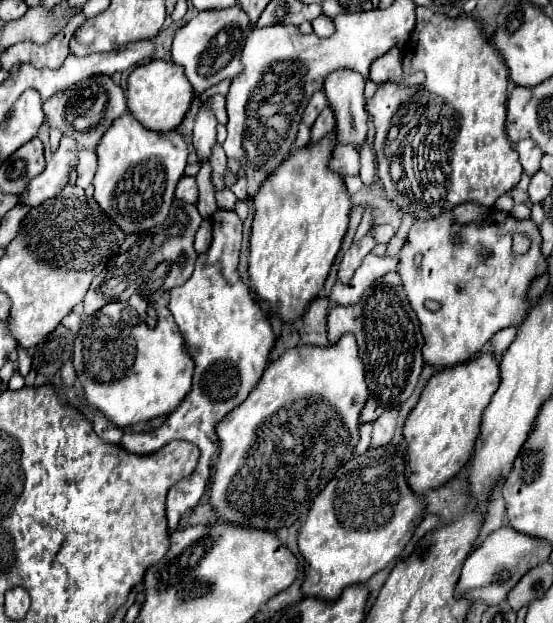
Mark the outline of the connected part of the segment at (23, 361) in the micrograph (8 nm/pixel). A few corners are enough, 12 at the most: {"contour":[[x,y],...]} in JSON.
{"contour":[[18,346],[18,372],[26,376],[32,368],[32,358]]}

